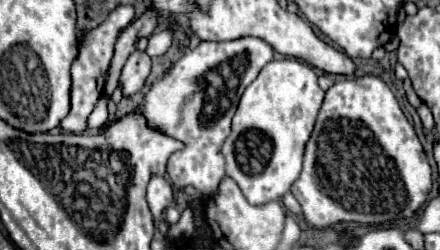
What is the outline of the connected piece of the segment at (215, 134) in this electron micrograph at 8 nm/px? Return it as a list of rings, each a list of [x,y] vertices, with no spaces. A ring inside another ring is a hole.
[[[238,38],[230,42],[200,42],[196,48],[190,48],[182,54],[172,68],[162,74],[140,102],[140,112],[146,118],[146,124],[166,136],[172,136],[184,144],[182,150],[174,152],[168,158],[168,176],[176,188],[194,186],[204,196],[214,196],[218,192],[224,172],[224,156],[220,152],[224,140],[230,132],[232,116],[238,108],[242,92],[256,80],[260,70],[272,60],[272,48],[260,38]],[[208,74],[210,74],[210,100],[220,104],[218,116],[210,122],[202,122],[202,106],[208,100]]]

